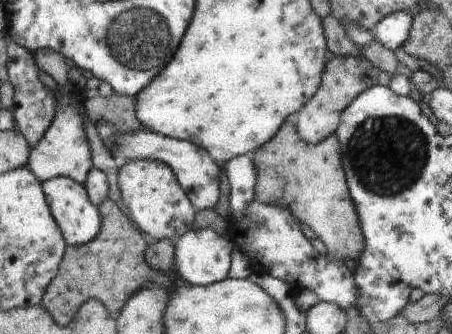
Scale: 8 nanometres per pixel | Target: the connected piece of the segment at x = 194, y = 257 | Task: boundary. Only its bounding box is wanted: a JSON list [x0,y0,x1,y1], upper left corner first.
[174,229,232,286]

